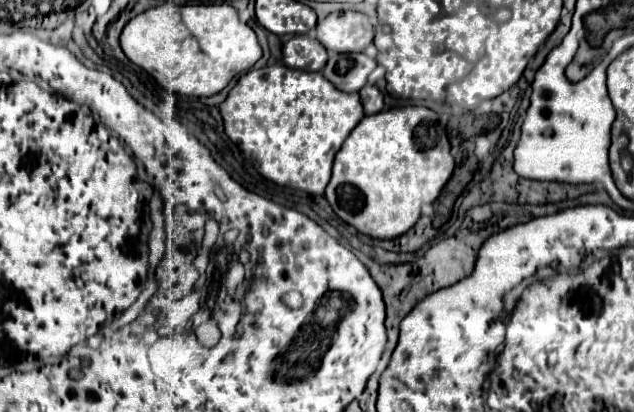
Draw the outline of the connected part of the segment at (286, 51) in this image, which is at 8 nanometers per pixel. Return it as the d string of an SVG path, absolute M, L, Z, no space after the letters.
M295 35L283 45L283 63L293 69L321 71L327 63L327 51L309 35Z

